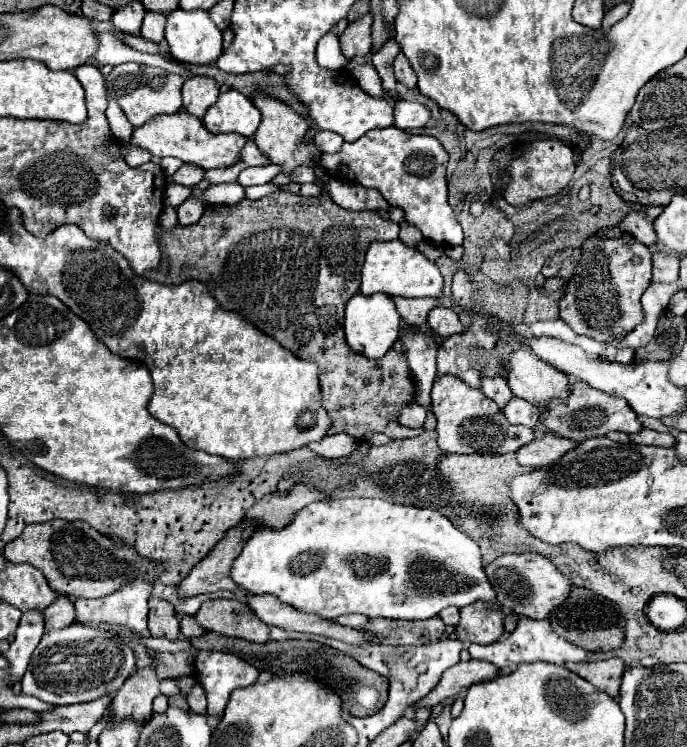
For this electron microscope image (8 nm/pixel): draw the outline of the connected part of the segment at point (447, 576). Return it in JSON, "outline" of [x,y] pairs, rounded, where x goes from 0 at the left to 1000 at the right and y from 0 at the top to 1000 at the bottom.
{"outline":[[[495,668],[495,671],[463,671],[454,676],[445,676],[440,684],[428,687],[425,697],[413,708],[373,711],[358,724],[352,740],[344,746],[335,770],[352,788],[358,788],[364,794],[373,794],[373,797],[393,794],[393,797],[405,799],[410,807],[431,813],[434,818],[457,821],[472,829],[486,829],[486,826],[495,826],[504,821],[527,821],[533,826],[562,826],[562,829],[626,829],[626,826],[635,826],[646,813],[655,813],[655,810],[661,810],[667,815],[696,807],[696,805],[707,807],[707,810],[725,810],[722,794],[719,794],[719,788],[705,767],[705,759],[702,759],[699,735],[681,716],[667,711],[643,687],[638,687],[632,681],[611,681],[603,676],[574,676],[574,673],[565,673],[556,668]]]}

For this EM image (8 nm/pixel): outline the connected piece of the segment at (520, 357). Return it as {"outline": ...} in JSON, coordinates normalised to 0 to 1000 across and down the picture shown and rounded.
{"outline":[[[769,465],[739,478],[739,515],[745,526],[783,545],[795,545],[803,534],[824,537],[830,529],[830,507],[771,473]]]}

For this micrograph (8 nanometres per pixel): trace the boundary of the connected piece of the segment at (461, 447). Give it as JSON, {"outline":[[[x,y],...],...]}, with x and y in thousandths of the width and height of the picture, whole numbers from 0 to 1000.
{"outline":[[[643,502],[632,510],[629,518],[629,550],[638,561],[638,598],[649,606],[710,606],[710,609],[734,609],[748,606],[769,590],[774,590],[780,582],[774,574],[763,569],[742,569],[731,553],[731,548],[699,521],[675,515],[661,502]]]}

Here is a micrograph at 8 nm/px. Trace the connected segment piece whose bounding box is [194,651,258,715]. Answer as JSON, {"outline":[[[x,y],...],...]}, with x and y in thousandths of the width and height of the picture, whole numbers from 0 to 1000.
{"outline":[[[291,871],[285,877],[285,904],[303,930],[303,954],[323,957],[335,928],[373,914],[376,896],[338,874]]]}

